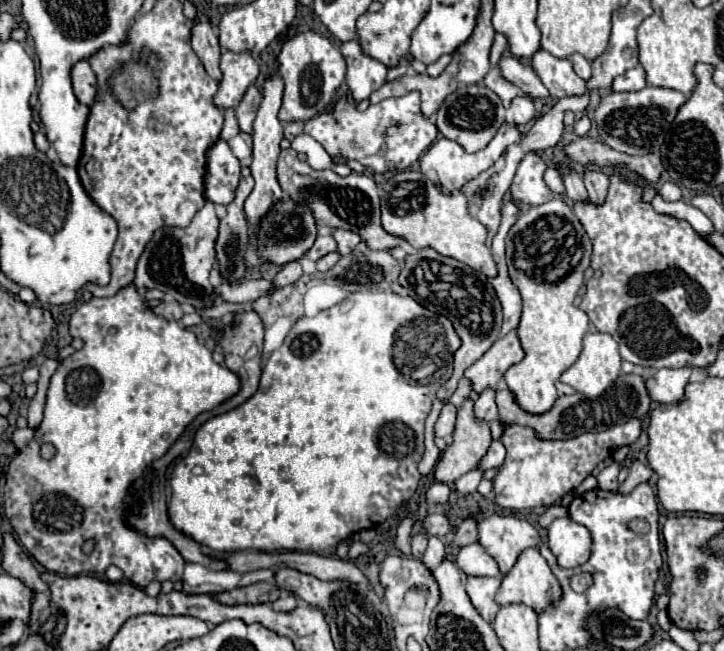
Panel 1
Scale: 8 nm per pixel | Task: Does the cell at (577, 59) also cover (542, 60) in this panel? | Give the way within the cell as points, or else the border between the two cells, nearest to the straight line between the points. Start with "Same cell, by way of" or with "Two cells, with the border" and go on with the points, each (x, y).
Two cells, with the border (569, 59), (573, 63), (575, 74), (577, 74), (579, 78), (582, 78), (586, 81)

